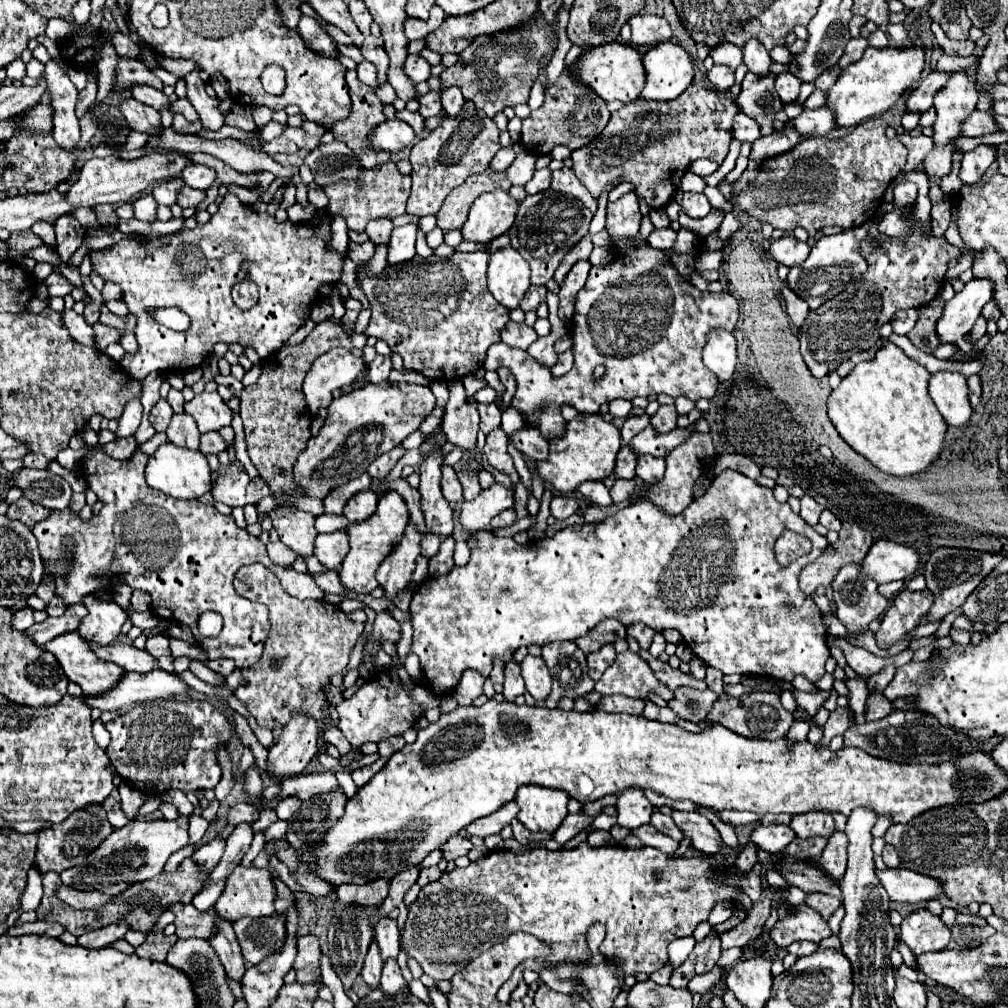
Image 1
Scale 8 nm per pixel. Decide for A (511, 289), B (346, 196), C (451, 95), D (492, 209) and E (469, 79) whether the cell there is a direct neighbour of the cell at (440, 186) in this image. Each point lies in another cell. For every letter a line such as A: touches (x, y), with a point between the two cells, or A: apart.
A: apart
B: touches (409, 192)
C: touches (457, 114)
D: apart
E: touches (479, 109)

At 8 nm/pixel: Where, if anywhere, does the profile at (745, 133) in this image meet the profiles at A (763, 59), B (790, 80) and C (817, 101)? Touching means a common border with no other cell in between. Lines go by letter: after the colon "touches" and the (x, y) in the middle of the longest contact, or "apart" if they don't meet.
A: apart
B: apart
C: apart

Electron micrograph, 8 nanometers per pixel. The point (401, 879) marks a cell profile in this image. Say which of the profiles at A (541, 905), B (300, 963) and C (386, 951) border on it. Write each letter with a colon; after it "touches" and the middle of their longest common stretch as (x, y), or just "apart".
A: touches (404, 921)
B: apart
C: touches (397, 927)

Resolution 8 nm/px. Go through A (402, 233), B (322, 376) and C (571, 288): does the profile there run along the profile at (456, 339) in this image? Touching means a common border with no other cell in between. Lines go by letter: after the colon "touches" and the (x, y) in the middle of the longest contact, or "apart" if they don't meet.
A: touches (402, 262)
B: apart
C: apart

